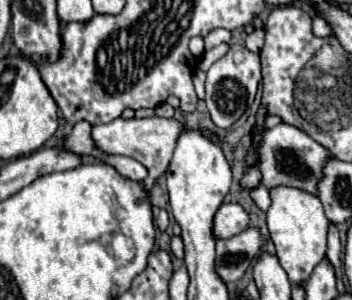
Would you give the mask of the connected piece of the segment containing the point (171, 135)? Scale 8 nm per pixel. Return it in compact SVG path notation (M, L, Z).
M149 117L149 119L113 119L113 123L103 123L103 125L93 125L91 129L91 139L97 149L101 149L107 155L125 155L133 157L139 163L143 163L149 169L147 181L143 181L145 189L149 191L159 175L167 171L167 165L171 161L175 143L181 135L181 123L175 119L161 119L161 117Z

